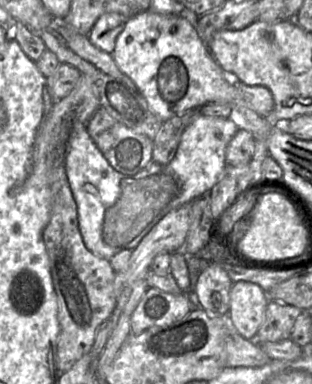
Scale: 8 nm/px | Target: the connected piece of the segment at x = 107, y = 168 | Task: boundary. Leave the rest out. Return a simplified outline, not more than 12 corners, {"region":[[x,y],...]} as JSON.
{"region":[[198,114],[167,165],[117,172],[83,126],[66,175],[86,248],[133,250],[221,178],[239,126]]}

